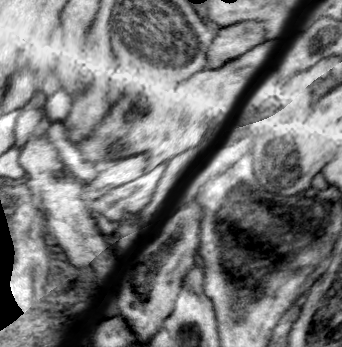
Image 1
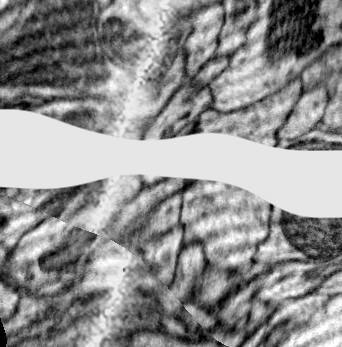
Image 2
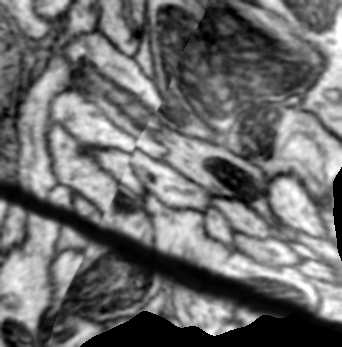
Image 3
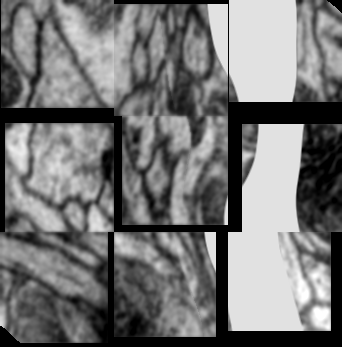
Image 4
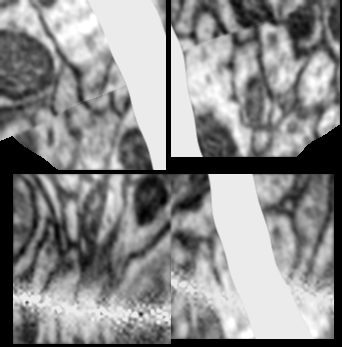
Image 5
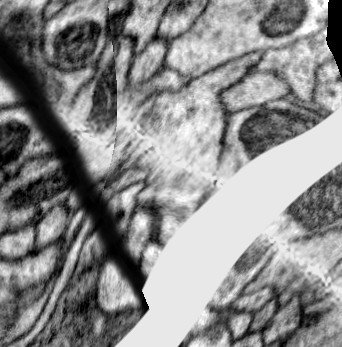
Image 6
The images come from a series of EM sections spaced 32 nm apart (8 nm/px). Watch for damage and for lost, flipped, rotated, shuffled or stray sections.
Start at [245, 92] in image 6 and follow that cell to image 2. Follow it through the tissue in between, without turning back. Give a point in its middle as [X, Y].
[309, 112]

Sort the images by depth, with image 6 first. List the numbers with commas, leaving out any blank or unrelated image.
6, 5, 1, 2, 4, 3

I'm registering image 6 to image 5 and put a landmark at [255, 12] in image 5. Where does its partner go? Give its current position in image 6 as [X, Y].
[109, 88]

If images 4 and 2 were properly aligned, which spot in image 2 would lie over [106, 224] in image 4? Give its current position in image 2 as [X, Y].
[160, 240]

